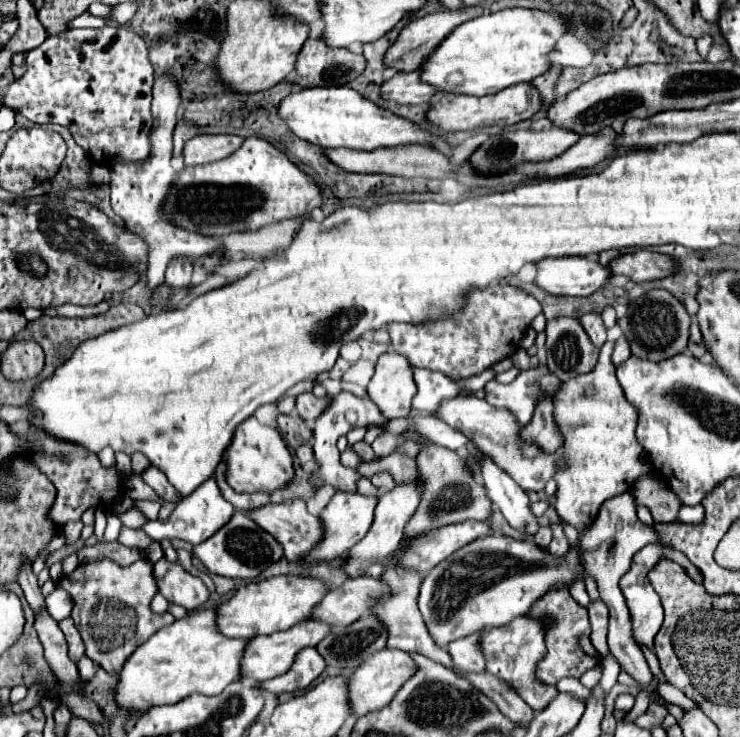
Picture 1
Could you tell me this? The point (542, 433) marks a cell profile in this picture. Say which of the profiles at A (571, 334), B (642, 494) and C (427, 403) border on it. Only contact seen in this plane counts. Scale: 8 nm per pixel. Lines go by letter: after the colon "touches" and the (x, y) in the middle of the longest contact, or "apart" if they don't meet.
A: apart
B: apart
C: apart

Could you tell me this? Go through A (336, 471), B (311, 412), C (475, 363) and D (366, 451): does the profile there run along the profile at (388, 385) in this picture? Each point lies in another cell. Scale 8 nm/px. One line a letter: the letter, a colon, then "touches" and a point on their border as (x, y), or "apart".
A: touches (378, 408)
B: apart
C: touches (401, 355)
D: apart

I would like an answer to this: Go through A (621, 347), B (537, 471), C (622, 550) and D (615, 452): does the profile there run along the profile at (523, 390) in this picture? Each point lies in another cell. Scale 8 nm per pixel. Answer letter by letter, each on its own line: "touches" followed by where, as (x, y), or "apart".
A: apart
B: touches (505, 409)
C: apart
D: touches (556, 389)

